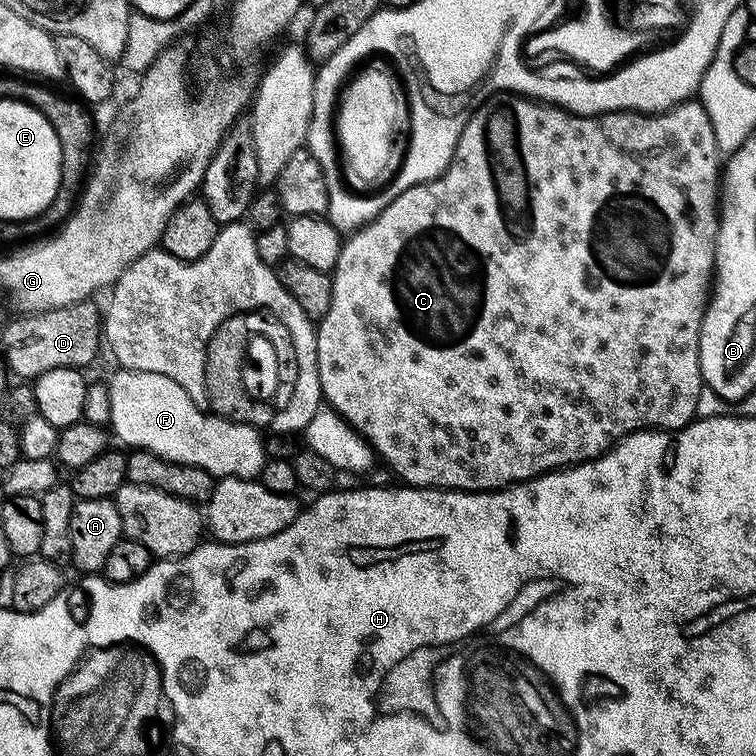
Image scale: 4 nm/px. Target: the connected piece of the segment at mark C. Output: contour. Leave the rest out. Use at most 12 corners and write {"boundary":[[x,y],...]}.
{"boundary":[[709,109],[473,112],[324,404],[494,492],[697,419]]}

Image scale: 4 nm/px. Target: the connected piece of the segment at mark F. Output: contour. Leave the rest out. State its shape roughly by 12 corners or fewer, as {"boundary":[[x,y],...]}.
{"boundary":[[120,368],[110,428],[214,478],[259,477],[261,429],[195,404],[166,374]]}

